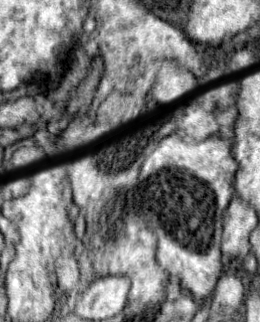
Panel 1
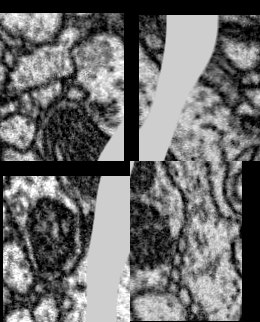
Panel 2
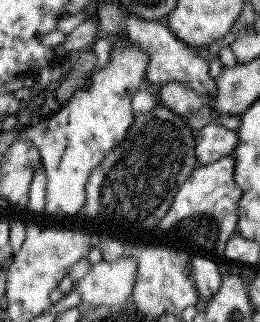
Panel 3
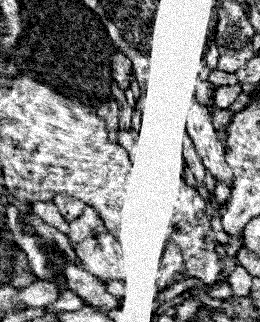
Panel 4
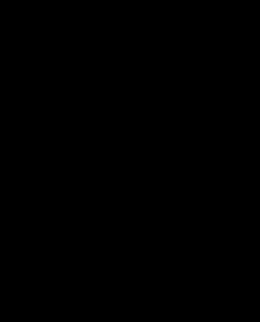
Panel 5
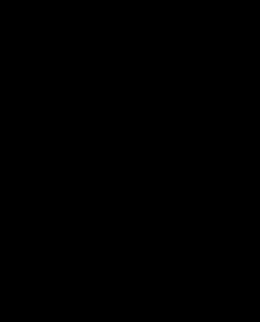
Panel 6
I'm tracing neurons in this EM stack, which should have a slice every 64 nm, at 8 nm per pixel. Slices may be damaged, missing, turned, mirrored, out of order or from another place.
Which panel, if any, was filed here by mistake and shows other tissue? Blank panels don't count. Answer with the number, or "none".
4

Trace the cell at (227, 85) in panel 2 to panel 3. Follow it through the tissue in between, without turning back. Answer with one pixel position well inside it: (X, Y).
(82, 69)

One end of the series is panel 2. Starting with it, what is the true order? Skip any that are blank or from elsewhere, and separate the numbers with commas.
2, 3, 1

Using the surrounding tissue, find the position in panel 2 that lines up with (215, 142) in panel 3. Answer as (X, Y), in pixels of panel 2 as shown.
(22, 134)

